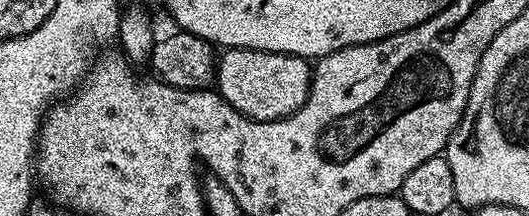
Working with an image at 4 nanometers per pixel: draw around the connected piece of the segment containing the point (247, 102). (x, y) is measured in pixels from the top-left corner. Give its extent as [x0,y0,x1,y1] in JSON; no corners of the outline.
[216,47,312,123]

